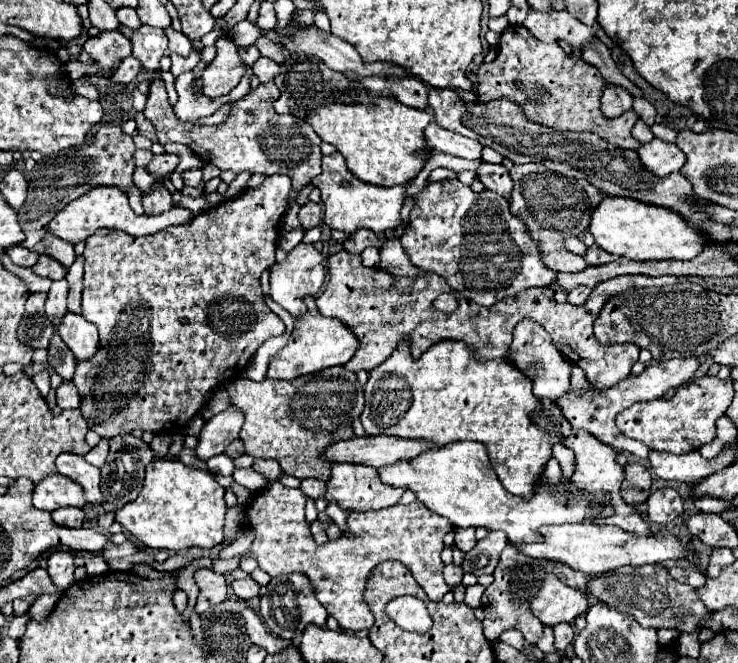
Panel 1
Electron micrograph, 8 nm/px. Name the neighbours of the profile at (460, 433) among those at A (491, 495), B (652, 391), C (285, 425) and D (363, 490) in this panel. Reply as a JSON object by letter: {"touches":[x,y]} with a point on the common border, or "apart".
{"A":{"touches":[495,471]},"B":{"touches":[563,414]},"C":{"touches":[364,402]},"D":"apart"}

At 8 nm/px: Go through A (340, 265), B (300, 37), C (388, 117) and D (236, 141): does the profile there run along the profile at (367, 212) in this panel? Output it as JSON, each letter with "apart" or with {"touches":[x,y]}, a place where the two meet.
{"A":"apart","B":"apart","C":{"touches":[363,180]},"D":{"touches":[320,169]}}

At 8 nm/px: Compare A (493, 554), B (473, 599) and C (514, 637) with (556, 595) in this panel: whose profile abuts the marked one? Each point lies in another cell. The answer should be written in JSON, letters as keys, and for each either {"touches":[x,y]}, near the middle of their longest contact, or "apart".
{"A":"apart","B":"apart","C":"apart"}

